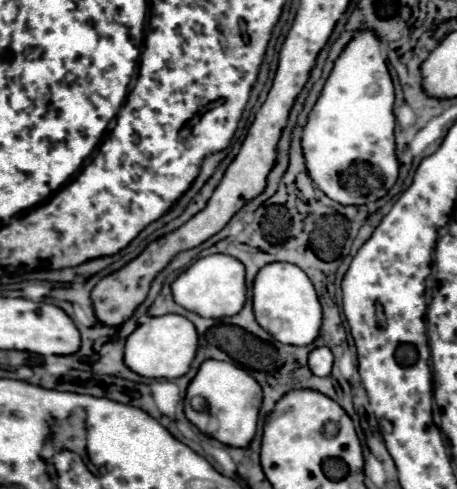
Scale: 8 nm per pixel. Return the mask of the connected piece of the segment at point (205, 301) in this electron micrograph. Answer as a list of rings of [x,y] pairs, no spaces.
[[[210,254],[194,262],[184,274],[180,274],[172,284],[174,300],[190,312],[200,314],[202,318],[226,318],[236,316],[246,302],[246,278],[244,264],[226,254]]]

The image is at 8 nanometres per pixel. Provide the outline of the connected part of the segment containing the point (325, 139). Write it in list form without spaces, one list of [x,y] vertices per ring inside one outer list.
[[[356,36],[348,48],[344,48],[344,56],[336,60],[332,74],[326,80],[326,86],[310,112],[310,118],[304,126],[302,148],[306,158],[306,168],[316,182],[316,186],[332,200],[348,206],[370,204],[382,198],[398,180],[398,158],[394,144],[394,86],[386,66],[386,60],[380,50],[380,40],[376,36]]]

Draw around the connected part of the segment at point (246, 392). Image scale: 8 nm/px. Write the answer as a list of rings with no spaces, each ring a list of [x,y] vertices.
[[[206,360],[206,362],[202,362],[196,378],[188,386],[186,402],[190,402],[192,396],[202,396],[208,402],[208,412],[196,412],[190,408],[190,404],[186,404],[186,408],[184,408],[186,418],[202,434],[206,434],[226,446],[244,448],[250,444],[250,440],[256,434],[258,412],[262,406],[262,388],[250,374],[246,374],[242,368],[228,364],[228,362]]]

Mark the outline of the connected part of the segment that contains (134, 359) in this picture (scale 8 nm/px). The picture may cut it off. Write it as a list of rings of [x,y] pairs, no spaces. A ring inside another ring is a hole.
[[[166,314],[166,316],[150,318],[128,336],[124,362],[132,372],[144,378],[172,380],[184,376],[190,370],[190,364],[196,356],[196,348],[198,348],[198,332],[194,324],[180,314]]]

